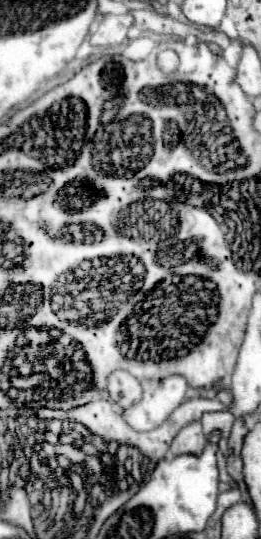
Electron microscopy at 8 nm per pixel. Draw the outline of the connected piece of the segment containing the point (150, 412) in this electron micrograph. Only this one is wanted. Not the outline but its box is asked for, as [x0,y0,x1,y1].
[123,376,187,432]

